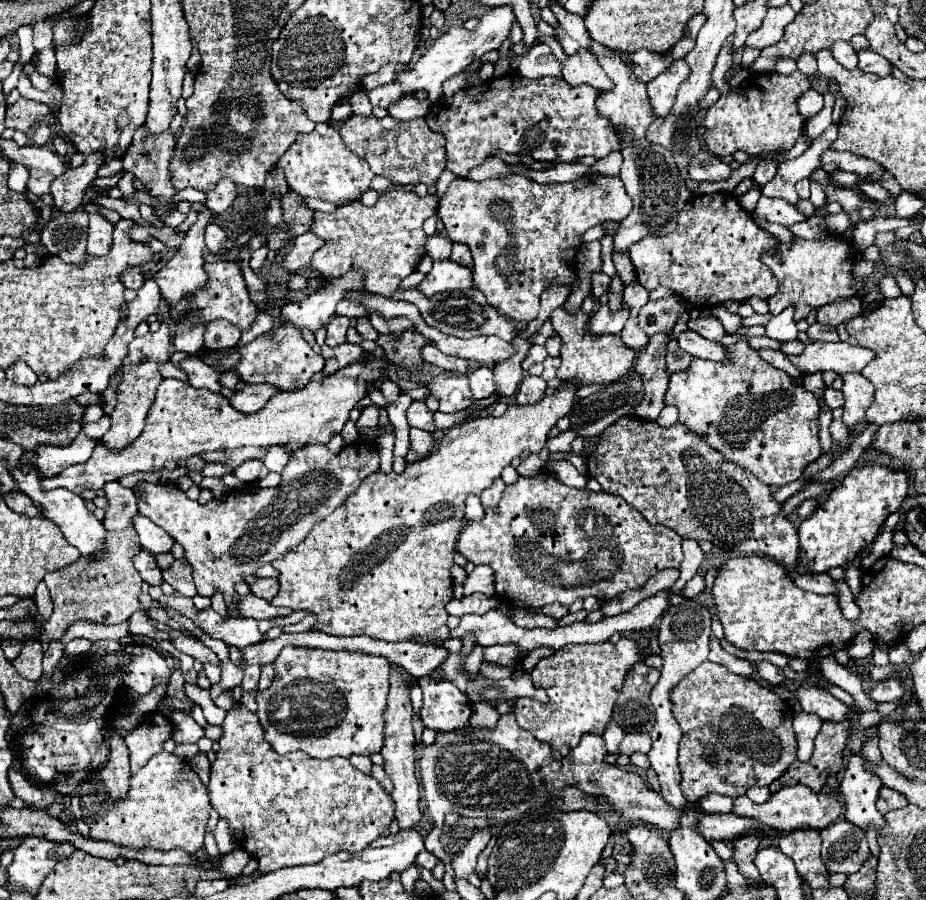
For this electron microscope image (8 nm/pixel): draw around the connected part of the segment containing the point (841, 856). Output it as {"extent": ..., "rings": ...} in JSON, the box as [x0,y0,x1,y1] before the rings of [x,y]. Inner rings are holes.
{"extent":[822,821,870,873],"rings":[[[848,821],[828,825],[822,835],[822,859],[830,873],[856,873],[870,857],[868,839],[864,831],[852,827]]]}

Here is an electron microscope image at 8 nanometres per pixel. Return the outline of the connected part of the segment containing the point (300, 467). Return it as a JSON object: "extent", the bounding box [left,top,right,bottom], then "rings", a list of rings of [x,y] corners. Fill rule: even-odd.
{"extent":[138,443,380,609],"rings":[[[360,443],[358,447],[346,445],[338,455],[330,453],[324,445],[306,445],[282,469],[282,483],[278,487],[230,491],[222,501],[214,499],[200,505],[188,499],[174,483],[146,483],[140,493],[138,513],[154,521],[184,547],[198,595],[212,597],[220,591],[226,607],[236,609],[234,585],[294,549],[320,519],[340,507],[362,479],[376,473],[378,467],[380,457],[370,443]]]}

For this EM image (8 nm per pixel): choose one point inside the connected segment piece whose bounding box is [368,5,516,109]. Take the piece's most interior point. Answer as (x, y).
(452, 52)

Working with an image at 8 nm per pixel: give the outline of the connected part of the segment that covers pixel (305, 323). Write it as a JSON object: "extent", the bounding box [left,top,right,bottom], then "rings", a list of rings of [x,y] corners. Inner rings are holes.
{"extent":[278,275,362,333],"rings":[[[342,275],[336,279],[330,279],[330,285],[324,291],[316,291],[316,295],[310,295],[302,303],[288,303],[280,309],[278,323],[286,325],[292,323],[298,331],[310,329],[312,333],[320,327],[326,327],[334,315],[334,307],[338,301],[344,299],[344,291],[360,291],[362,287],[362,275]]]}

